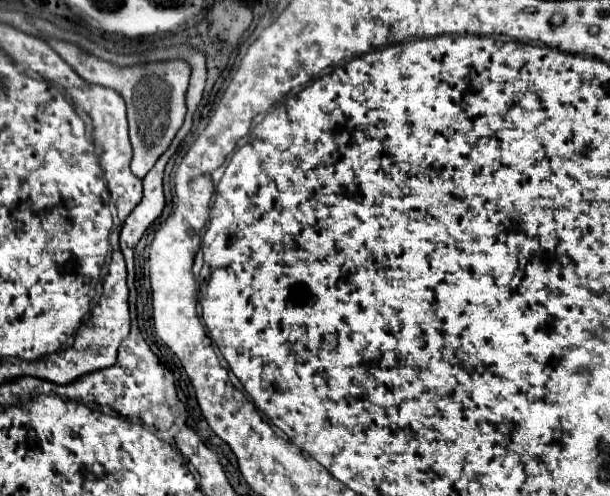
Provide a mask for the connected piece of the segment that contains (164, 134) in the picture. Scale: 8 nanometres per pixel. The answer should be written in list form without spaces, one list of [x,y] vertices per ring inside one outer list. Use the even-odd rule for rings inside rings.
[[[57,39],[47,41],[87,83],[95,83],[101,87],[109,87],[117,91],[127,103],[127,119],[129,119],[129,137],[133,143],[133,161],[131,171],[143,179],[147,171],[155,165],[155,161],[165,153],[177,135],[179,127],[185,119],[185,91],[189,83],[189,65],[185,61],[167,61],[167,63],[147,63],[133,67],[115,67],[105,63],[93,55],[83,53],[73,43],[63,43]]]

